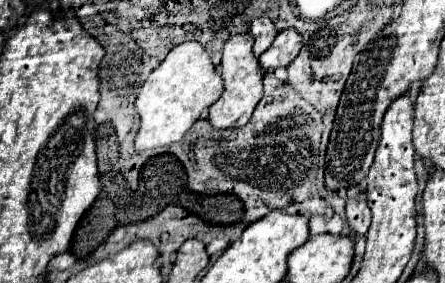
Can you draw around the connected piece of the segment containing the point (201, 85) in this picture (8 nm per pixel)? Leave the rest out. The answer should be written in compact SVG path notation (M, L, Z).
M185 41L169 51L165 61L151 71L141 93L135 101L135 109L141 115L141 129L135 139L135 149L145 151L159 145L181 141L193 127L201 113L211 107L223 93L223 79L211 63L207 51L197 41Z

